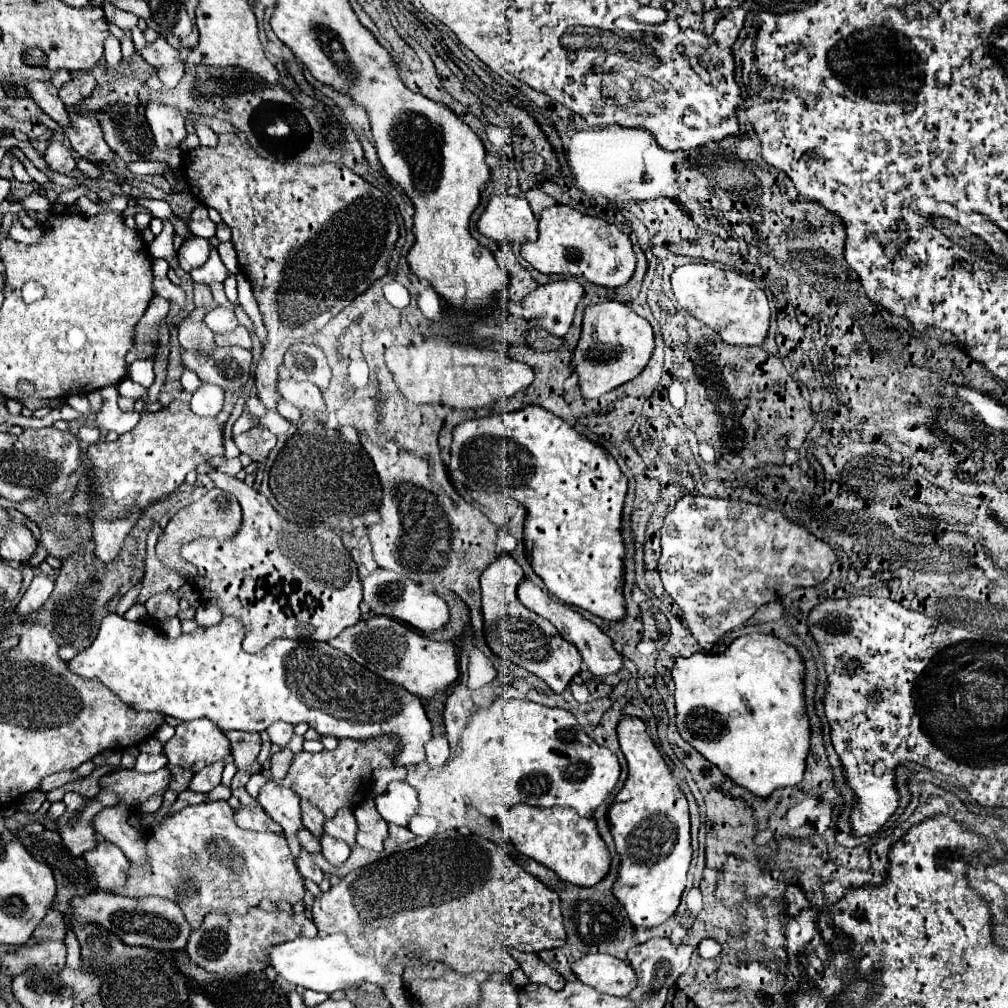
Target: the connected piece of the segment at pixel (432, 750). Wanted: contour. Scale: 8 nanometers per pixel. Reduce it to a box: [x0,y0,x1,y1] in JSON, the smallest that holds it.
[425,736,449,766]

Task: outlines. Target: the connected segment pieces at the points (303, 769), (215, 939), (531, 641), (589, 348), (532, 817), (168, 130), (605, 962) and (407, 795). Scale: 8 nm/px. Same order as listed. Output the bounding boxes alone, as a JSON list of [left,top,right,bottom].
[[279,738,397,818],[187,908,317,976],[481,554,581,694],[571,300,653,398],[497,804,611,886],[145,102,187,148],[571,954,637,996],[373,780,417,826]]

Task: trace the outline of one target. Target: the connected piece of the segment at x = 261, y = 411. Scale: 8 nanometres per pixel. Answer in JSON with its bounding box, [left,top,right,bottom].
[245,394,265,418]

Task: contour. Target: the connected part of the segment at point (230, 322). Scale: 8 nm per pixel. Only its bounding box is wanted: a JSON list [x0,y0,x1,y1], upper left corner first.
[205,308,237,334]

